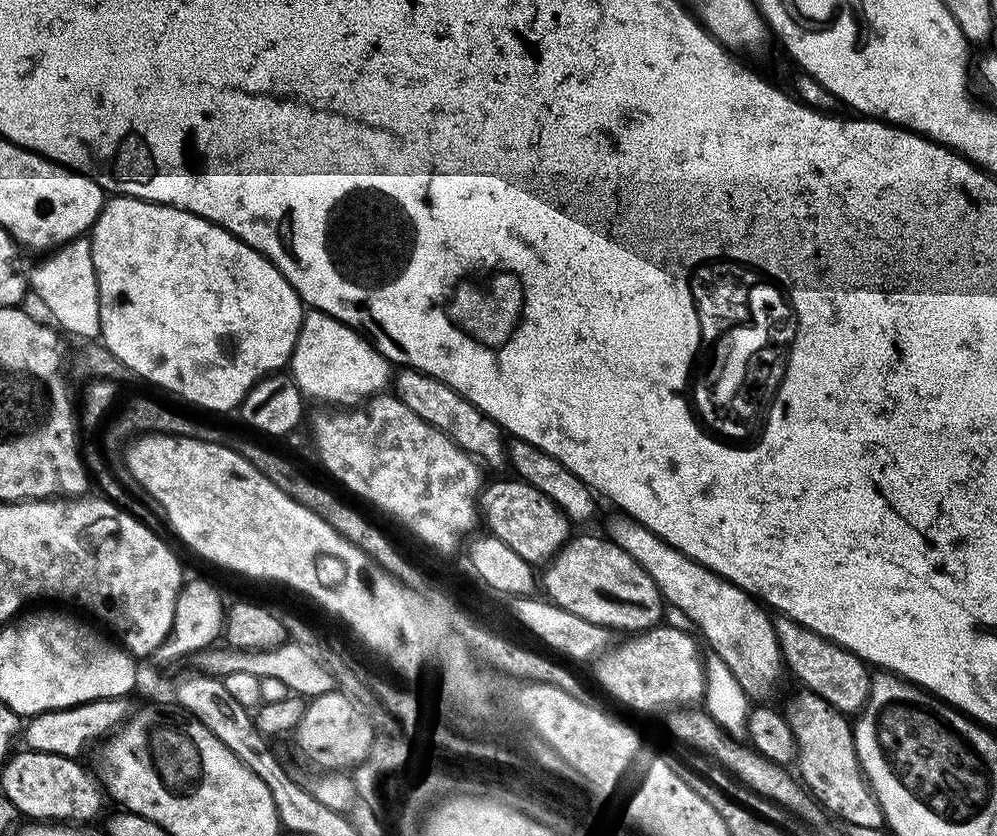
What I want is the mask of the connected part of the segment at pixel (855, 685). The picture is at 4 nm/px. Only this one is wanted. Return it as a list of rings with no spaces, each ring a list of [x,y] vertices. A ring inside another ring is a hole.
[[[807,631],[800,639],[784,639],[780,644],[780,655],[783,657],[785,667],[792,672],[803,684],[824,701],[830,702],[835,709],[845,715],[853,715],[866,702],[869,701],[870,688],[869,669],[864,662],[843,648],[832,644],[826,639]]]

